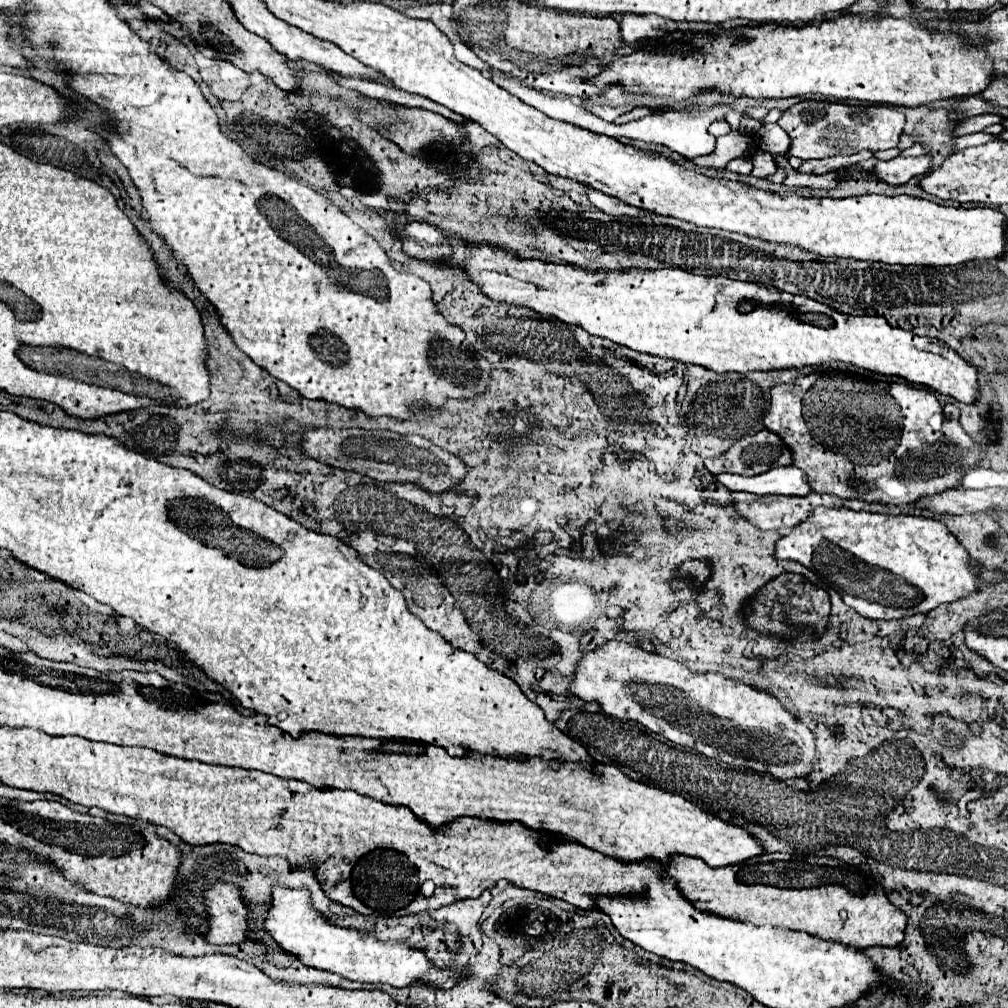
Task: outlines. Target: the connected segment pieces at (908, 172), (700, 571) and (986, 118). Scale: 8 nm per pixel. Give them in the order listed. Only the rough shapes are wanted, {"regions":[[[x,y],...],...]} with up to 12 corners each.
{"regions":[[[930,156],[878,162],[874,172],[888,184],[926,174]],[[698,560],[684,562],[682,572],[696,580],[710,576],[710,566]],[[982,114],[964,120],[956,137],[983,131],[1005,118]]]}

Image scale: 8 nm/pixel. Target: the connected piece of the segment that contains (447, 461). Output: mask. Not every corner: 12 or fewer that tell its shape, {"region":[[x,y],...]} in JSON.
{"region":[[308,430],[302,450],[376,480],[454,488],[462,460],[426,438]]}

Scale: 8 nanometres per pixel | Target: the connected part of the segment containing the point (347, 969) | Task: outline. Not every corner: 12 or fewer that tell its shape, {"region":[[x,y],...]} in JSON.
{"region":[[272,890],[264,928],[304,964],[358,982],[452,988],[402,944],[324,920],[306,890]]}

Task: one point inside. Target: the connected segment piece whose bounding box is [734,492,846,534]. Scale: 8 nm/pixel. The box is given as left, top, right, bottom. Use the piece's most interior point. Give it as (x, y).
(780, 513)

